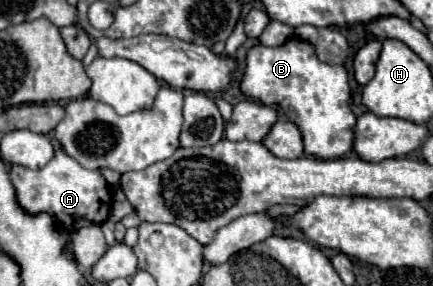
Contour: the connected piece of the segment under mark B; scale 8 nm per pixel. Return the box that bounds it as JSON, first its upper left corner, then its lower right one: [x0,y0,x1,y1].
[240,37,356,159]

